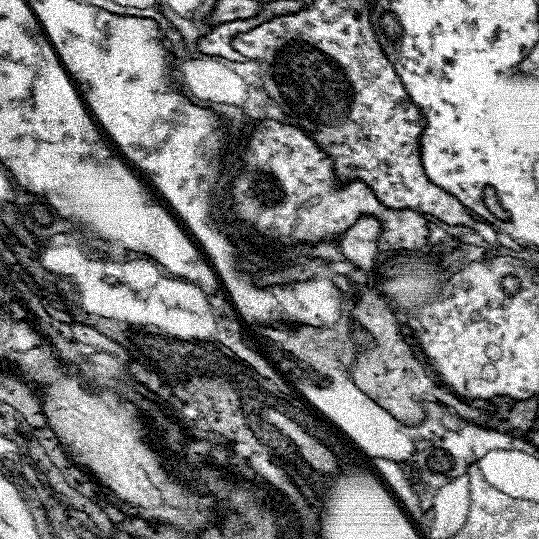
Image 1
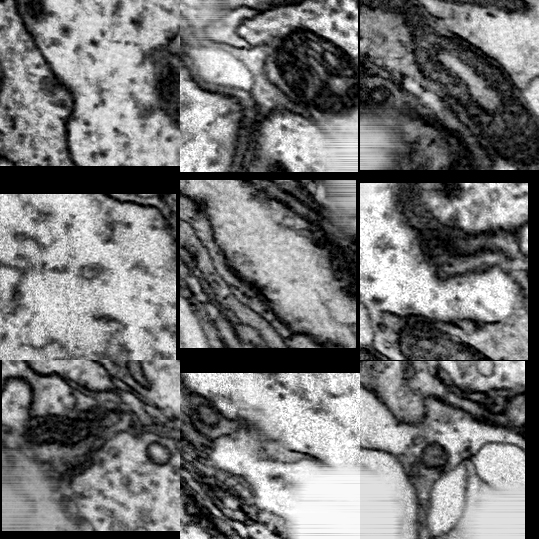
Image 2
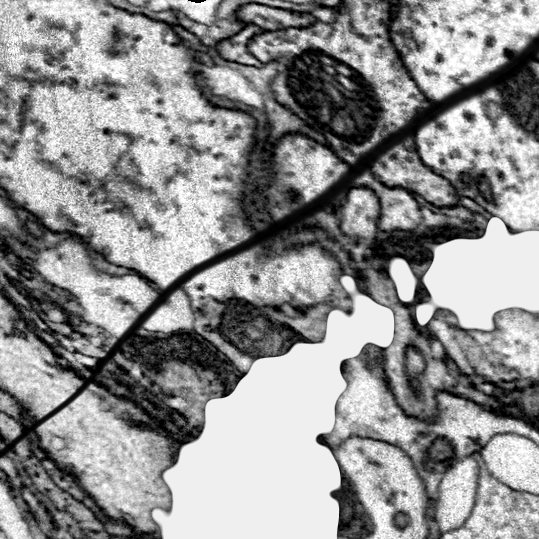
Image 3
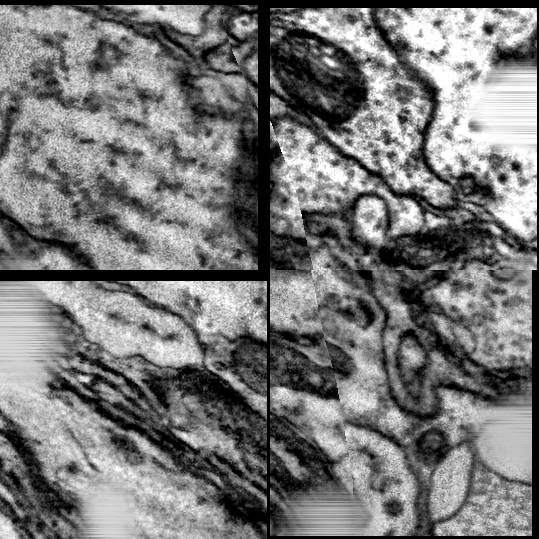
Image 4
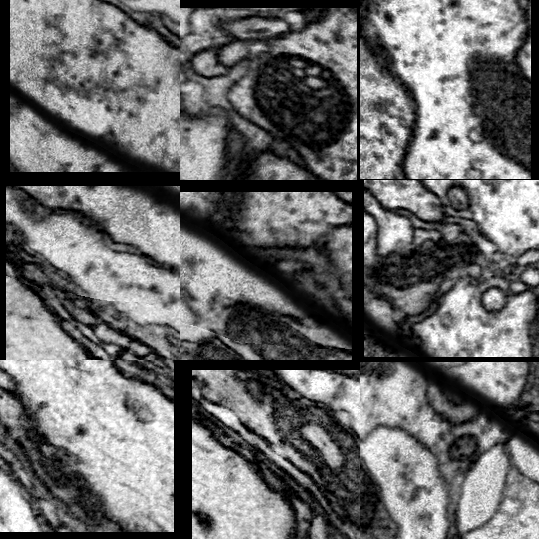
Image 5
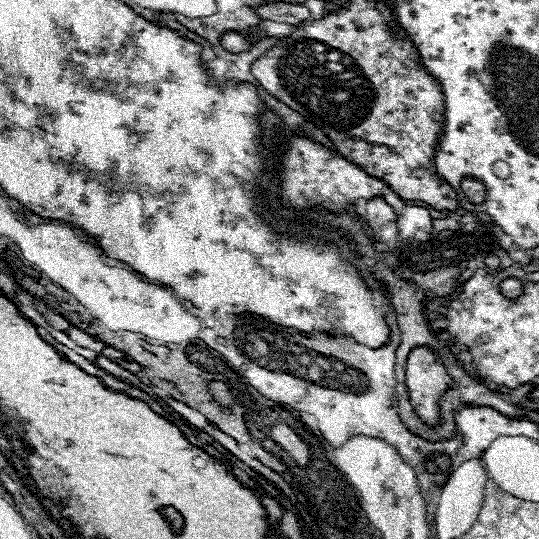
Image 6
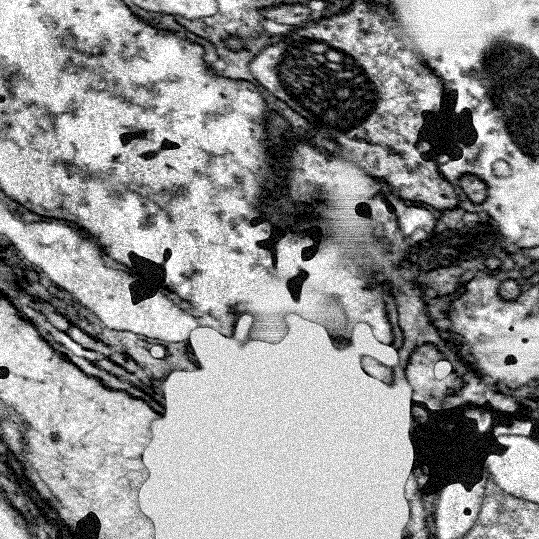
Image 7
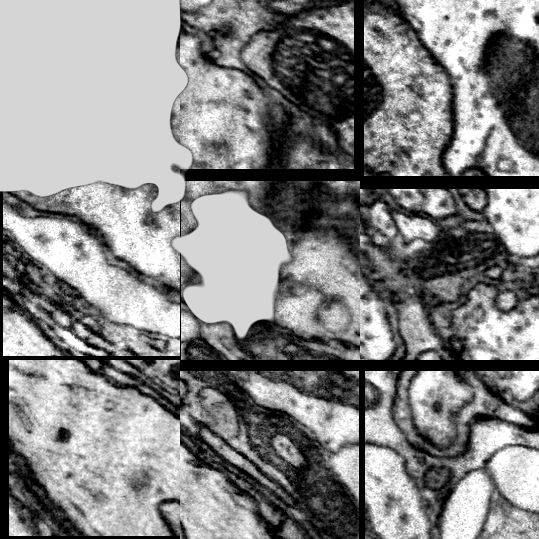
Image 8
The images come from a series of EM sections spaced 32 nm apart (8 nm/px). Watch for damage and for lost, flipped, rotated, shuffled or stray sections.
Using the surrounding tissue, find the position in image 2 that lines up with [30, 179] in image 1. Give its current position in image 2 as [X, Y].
[196, 383]

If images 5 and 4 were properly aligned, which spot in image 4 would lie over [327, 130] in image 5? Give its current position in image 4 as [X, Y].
[344, 106]

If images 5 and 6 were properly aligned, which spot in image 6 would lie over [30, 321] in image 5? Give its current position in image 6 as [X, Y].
[5, 326]

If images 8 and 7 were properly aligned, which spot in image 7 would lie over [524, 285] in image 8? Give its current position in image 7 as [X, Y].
[525, 276]

